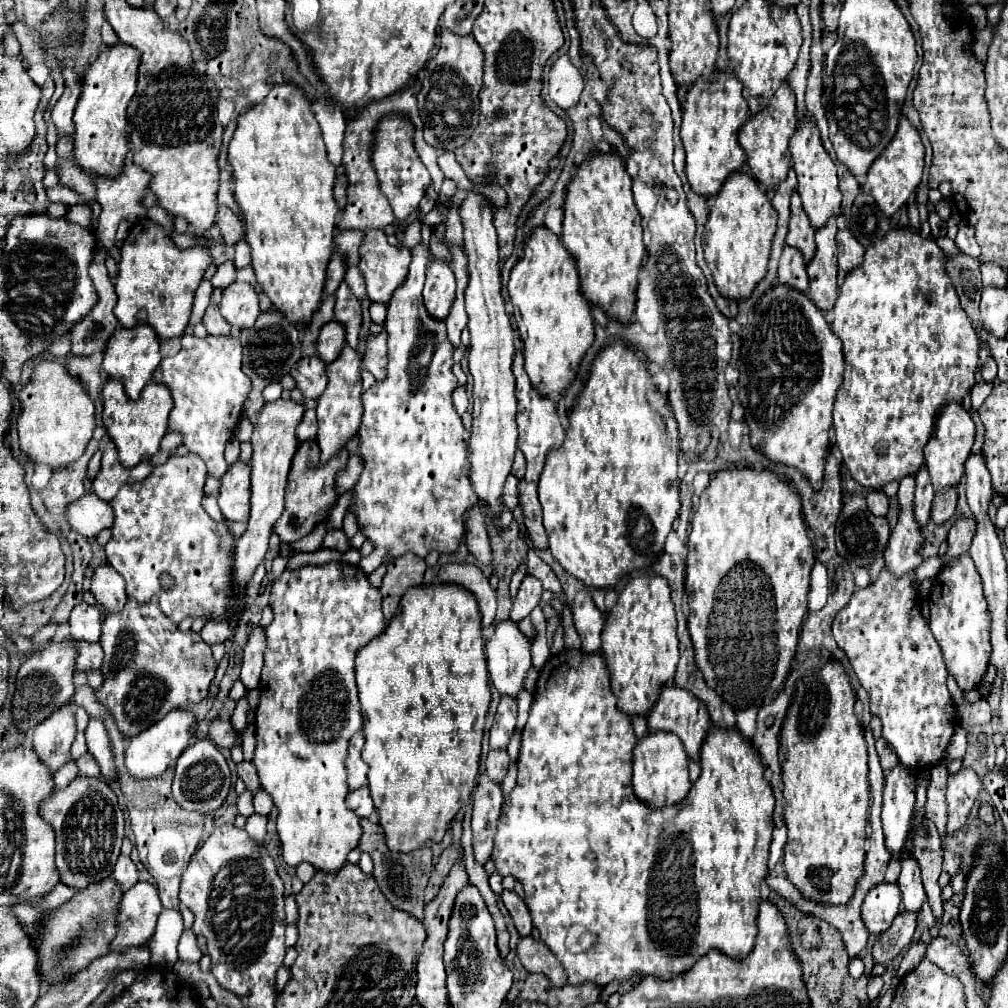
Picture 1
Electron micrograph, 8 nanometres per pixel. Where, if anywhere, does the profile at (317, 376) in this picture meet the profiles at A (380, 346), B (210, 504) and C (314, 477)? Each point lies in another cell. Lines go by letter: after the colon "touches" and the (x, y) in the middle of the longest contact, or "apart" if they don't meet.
A: apart
B: apart
C: apart

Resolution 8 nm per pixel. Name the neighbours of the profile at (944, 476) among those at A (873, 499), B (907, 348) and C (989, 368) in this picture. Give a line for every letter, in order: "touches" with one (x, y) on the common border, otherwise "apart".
A: apart
B: touches (934, 426)
C: apart

